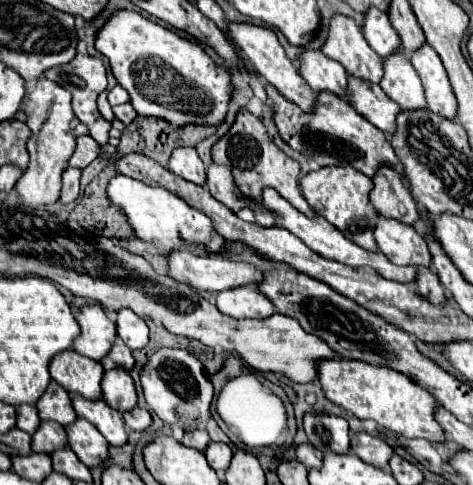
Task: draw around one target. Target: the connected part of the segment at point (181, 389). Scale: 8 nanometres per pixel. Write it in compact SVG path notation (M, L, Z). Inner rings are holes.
M185 349L155 351L141 369L141 389L149 409L155 411L163 423L193 431L203 429L211 417L209 405L213 399L213 387L203 371L203 365Z

